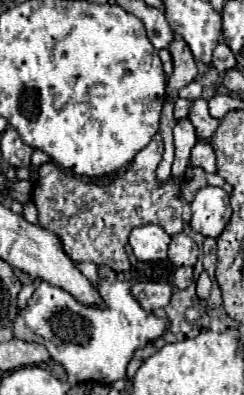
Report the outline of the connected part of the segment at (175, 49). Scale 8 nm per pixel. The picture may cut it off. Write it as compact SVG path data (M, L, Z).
M176 37L170 47L168 47L170 55L172 55L172 63L174 63L174 73L168 81L168 95L172 99L178 97L178 89L182 89L186 83L194 81L198 75L198 67L196 61L186 45L186 41L182 37Z

